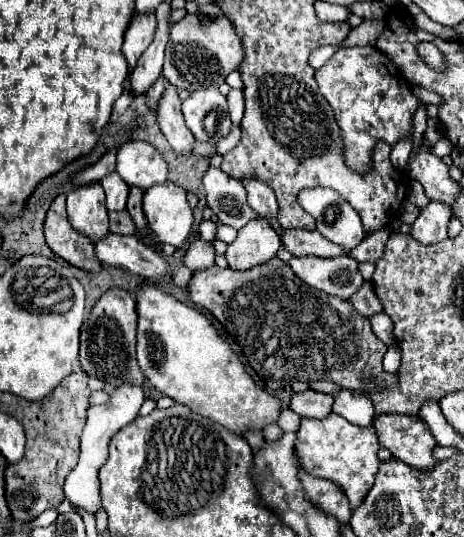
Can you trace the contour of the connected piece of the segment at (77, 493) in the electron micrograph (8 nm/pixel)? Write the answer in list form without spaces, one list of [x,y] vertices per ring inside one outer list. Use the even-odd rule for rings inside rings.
[[[127,382],[127,384],[121,384],[119,388],[115,388],[115,392],[109,394],[109,400],[105,404],[99,404],[99,406],[93,406],[87,410],[87,424],[81,434],[81,458],[79,458],[79,464],[71,470],[71,474],[65,480],[65,496],[73,506],[81,506],[91,514],[95,514],[101,508],[97,472],[99,472],[103,460],[107,458],[107,444],[109,444],[111,436],[115,432],[119,432],[119,428],[123,428],[137,416],[143,402],[145,402],[145,394],[143,394],[141,384]]]

